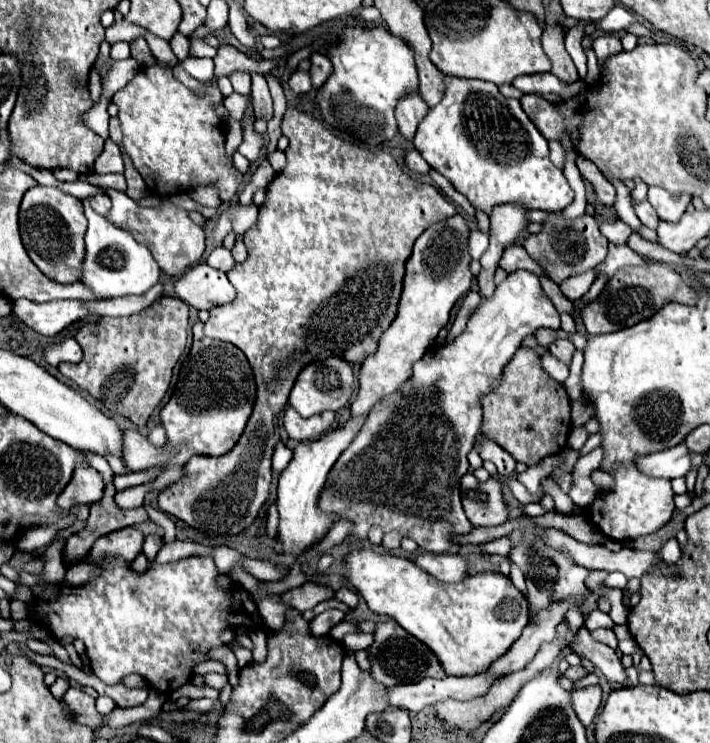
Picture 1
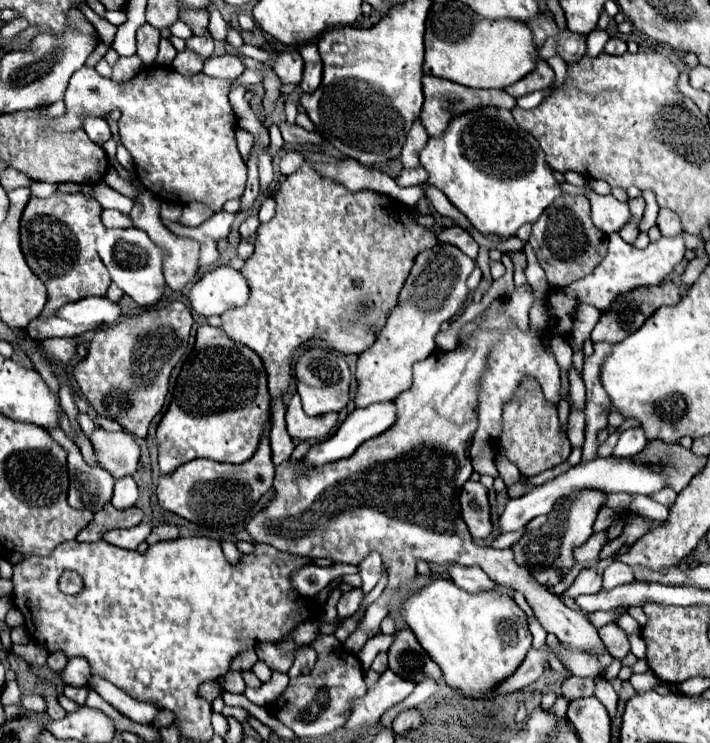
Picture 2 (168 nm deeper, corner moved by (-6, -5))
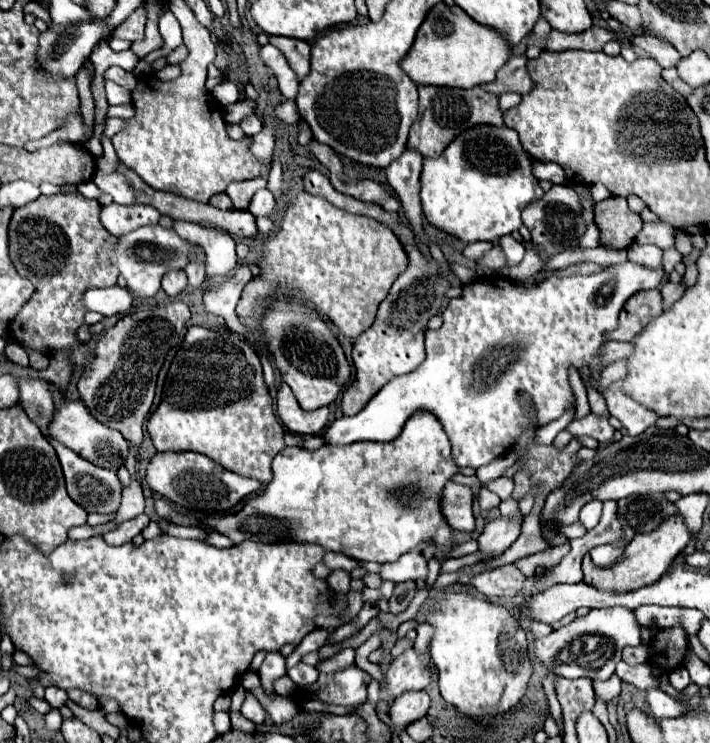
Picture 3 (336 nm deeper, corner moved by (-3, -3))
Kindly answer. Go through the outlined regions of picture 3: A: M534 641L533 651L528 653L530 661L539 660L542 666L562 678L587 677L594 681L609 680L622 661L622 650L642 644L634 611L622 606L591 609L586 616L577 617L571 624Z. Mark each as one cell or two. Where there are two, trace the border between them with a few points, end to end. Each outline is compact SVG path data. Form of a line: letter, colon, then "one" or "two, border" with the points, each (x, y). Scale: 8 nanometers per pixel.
A: one

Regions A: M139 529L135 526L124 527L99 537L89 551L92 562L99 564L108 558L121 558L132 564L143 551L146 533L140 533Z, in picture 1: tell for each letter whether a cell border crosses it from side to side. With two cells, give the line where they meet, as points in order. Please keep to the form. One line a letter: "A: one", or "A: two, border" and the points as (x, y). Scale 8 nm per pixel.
A: one

